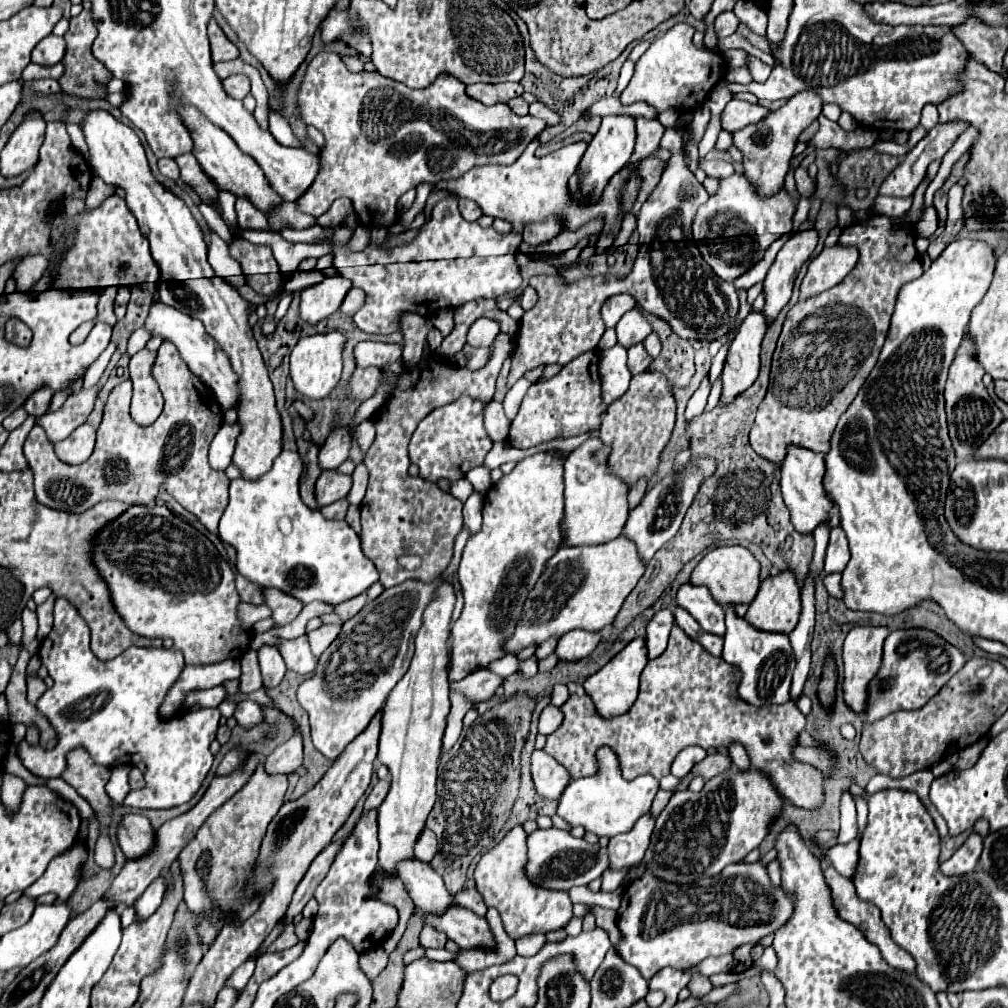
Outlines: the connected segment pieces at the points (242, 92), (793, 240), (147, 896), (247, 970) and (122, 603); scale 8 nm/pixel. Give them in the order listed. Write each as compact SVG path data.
M232 75L232 77L226 77L222 81L222 87L224 91L234 97L234 99L244 99L250 91L250 81L246 75Z
M816 229L794 233L786 245L780 249L776 261L772 263L766 279L764 279L764 293L766 293L766 305L764 315L766 321L774 321L774 317L780 313L780 309L788 303L794 287L794 279L800 271L800 267L808 261L812 251L816 249L818 233Z
M160 875L158 879L154 879L154 881L148 885L148 889L142 893L142 897L136 899L134 909L136 909L136 915L138 915L140 919L148 919L148 917L158 909L160 901L162 901L162 895L164 895L164 889L166 889L164 885L166 885L166 883L164 883L164 877Z
M248 959L244 965L240 965L240 969L236 969L236 973L232 973L226 985L234 989L242 989L248 983L248 979L252 977L252 973L254 973L254 959Z
M132 505L108 521L92 537L92 563L104 579L112 605L126 627L142 637L172 639L174 649L184 653L186 665L208 665L228 657L240 659L248 649L252 631L244 629L236 617L240 597L234 587L234 571L206 535L182 521L166 505Z

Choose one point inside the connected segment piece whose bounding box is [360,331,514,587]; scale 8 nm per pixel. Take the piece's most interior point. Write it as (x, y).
(409, 525)

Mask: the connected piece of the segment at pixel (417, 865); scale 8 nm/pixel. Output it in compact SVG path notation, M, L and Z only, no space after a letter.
M404 859L396 867L398 877L402 879L408 895L412 897L416 909L420 913L444 913L450 903L454 903L452 895L446 891L444 881L428 863L412 859Z

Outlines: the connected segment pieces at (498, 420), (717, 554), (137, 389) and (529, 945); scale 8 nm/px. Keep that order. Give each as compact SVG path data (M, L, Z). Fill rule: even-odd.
M492 400L485 406L484 426L493 442L502 442L507 439L510 422L505 416L501 403Z
M722 545L722 547L708 551L702 557L702 561L694 567L694 571L690 575L690 583L708 587L714 601L720 603L720 605L750 603L754 599L758 587L760 587L758 571L760 571L760 565L746 547L742 547L742 545Z
M142 349L130 359L130 379L134 383L134 397L130 415L138 425L150 425L158 419L164 399L150 375L150 367L154 363L154 353Z
M534 933L522 935L520 939L516 939L516 951L518 951L518 955L532 955L544 943L546 943L546 937L542 937L542 935L534 935Z

